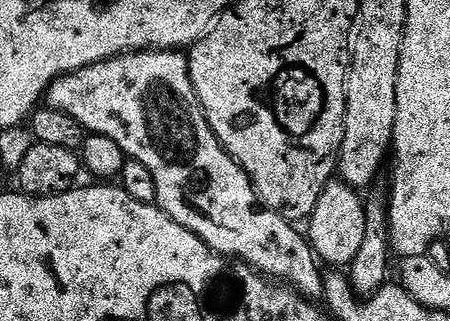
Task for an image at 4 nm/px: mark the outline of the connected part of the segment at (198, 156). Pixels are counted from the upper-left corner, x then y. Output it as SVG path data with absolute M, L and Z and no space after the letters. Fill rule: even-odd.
M137 50L125 54L118 54L115 58L110 58L104 62L98 62L92 66L81 68L72 74L63 74L61 77L55 78L51 81L51 87L47 90L45 102L48 107L77 120L78 124L83 126L84 131L86 131L88 135L100 134L109 140L113 140L113 144L121 144L121 148L128 159L140 161L141 164L145 164L145 168L152 173L153 180L156 182L156 203L159 209L167 213L177 224L189 228L189 232L196 234L216 255L224 254L227 258L240 258L238 261L242 263L242 265L249 266L252 270L272 280L278 280L280 283L290 286L292 290L303 295L304 298L310 298L312 300L322 299L323 274L321 273L320 263L315 257L315 252L311 249L310 241L308 241L300 231L299 235L298 232L291 227L294 225L292 225L288 219L283 218L277 211L269 209L259 201L259 193L256 192L255 185L251 182L251 177L231 159L229 152L224 150L223 145L217 140L213 128L207 123L207 117L201 108L199 98L196 96L195 89L191 83L186 53L173 50Z

